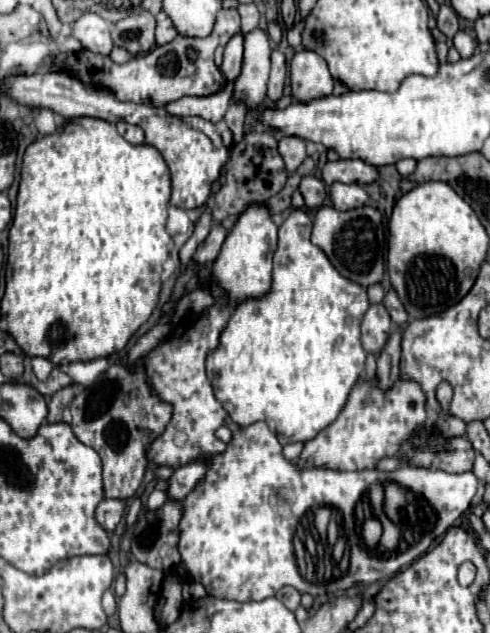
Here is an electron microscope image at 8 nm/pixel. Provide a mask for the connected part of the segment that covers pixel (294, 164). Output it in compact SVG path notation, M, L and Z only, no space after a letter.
M285 135L283 139L279 139L279 155L285 161L285 169L287 173L295 173L297 167L303 163L303 159L307 157L305 153L305 141L301 137L293 137L293 135Z

